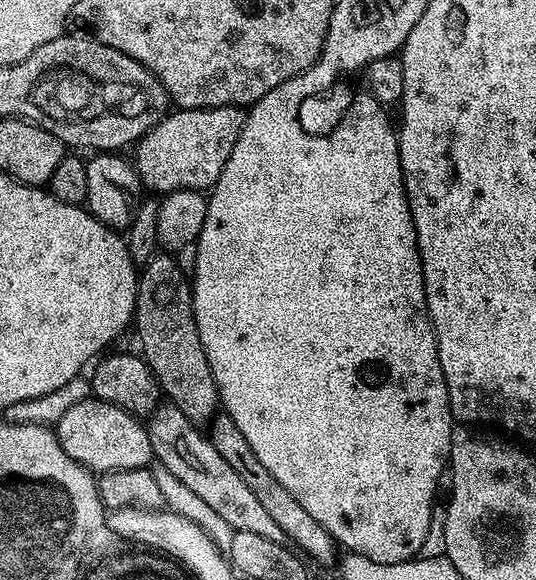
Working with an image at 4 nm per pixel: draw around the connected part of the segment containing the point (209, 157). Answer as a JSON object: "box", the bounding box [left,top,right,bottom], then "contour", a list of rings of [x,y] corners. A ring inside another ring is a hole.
{"box":[133,105,244,195],"contour":[[[238,105],[168,112],[139,138],[134,150],[133,164],[139,171],[142,188],[152,189],[155,195],[166,195],[178,189],[210,190],[229,159],[229,151],[233,151],[233,143],[237,143],[244,120],[244,110]]]}

